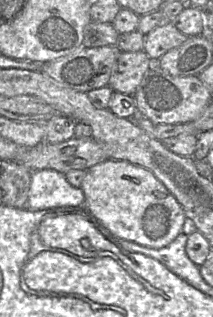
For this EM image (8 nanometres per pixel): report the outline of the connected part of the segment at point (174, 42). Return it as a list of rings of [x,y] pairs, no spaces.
[[[166,22],[145,35],[143,51],[152,61],[158,61],[165,53],[181,46],[188,38],[172,22]]]

